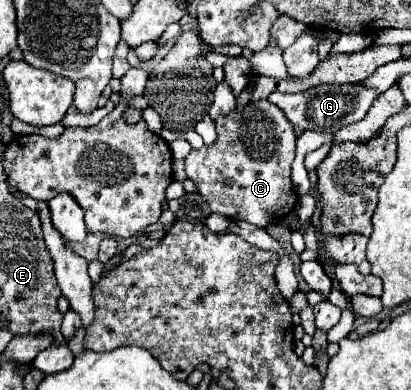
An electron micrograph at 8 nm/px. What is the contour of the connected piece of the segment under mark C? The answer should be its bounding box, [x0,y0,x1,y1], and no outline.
[185,100,297,228]

